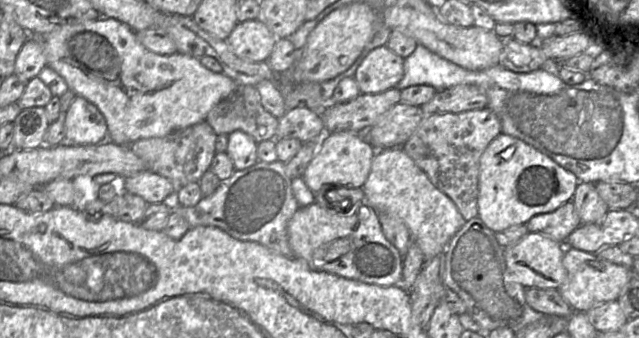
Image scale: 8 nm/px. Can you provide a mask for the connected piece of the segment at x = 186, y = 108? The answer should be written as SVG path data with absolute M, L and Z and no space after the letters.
M99 17L93 20L86 20L78 24L67 24L56 27L51 32L37 36L42 39L47 66L51 67L66 81L70 90L94 104L105 117L108 138L107 140L117 145L130 145L142 139L165 137L175 131L187 128L206 120L210 110L219 102L225 99L237 86L237 83L224 73L215 73L204 67L199 58L189 55L175 53L172 55L160 55L146 49L138 40L136 31L131 27L114 18Z

